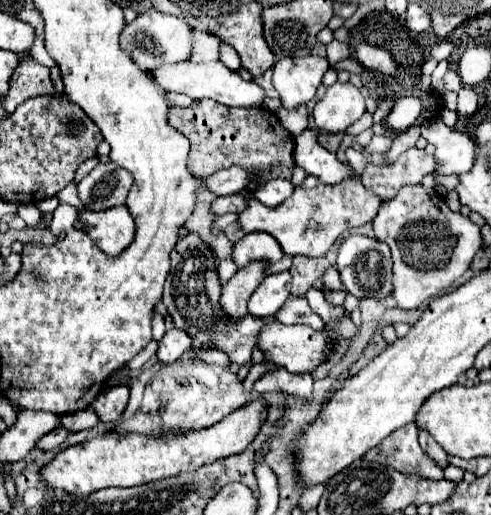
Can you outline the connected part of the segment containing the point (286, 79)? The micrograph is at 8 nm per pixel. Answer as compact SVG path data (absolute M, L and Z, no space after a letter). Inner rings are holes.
M315 55L283 57L277 61L273 67L273 87L277 89L283 107L291 111L309 103L315 97L327 69L327 59Z

